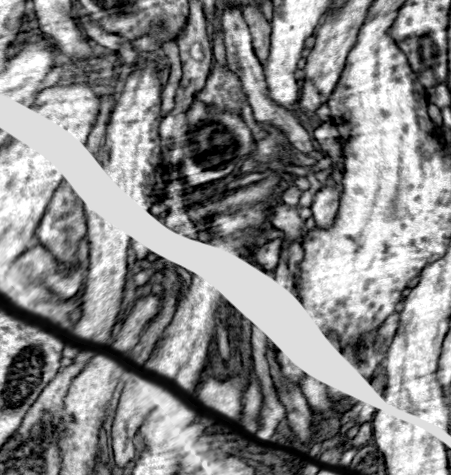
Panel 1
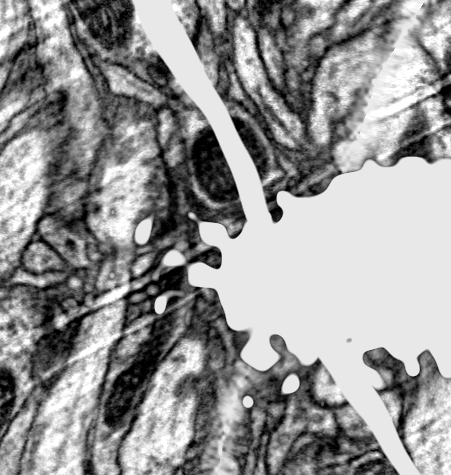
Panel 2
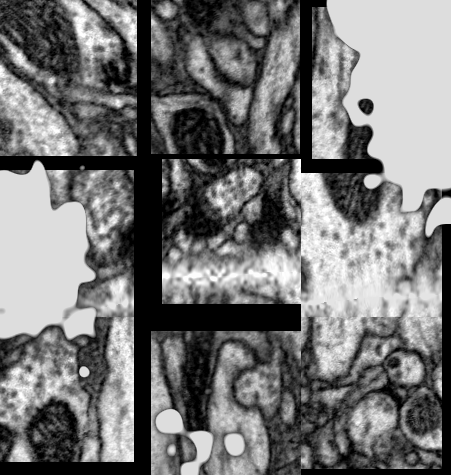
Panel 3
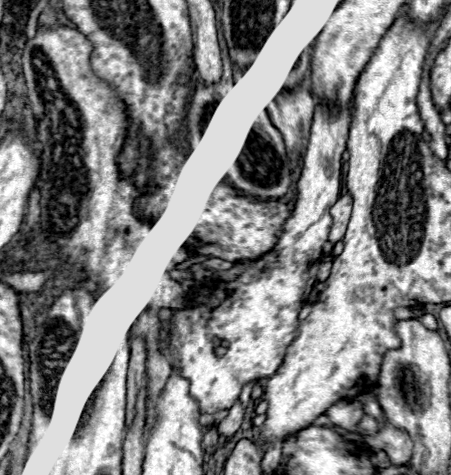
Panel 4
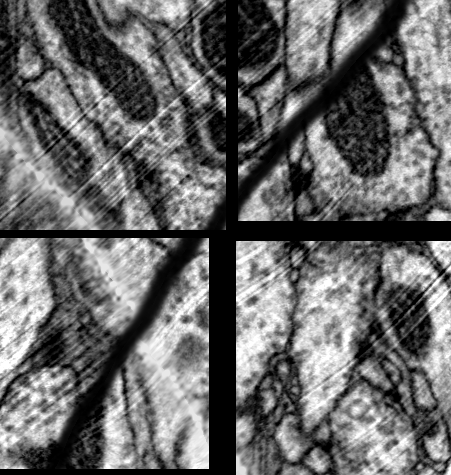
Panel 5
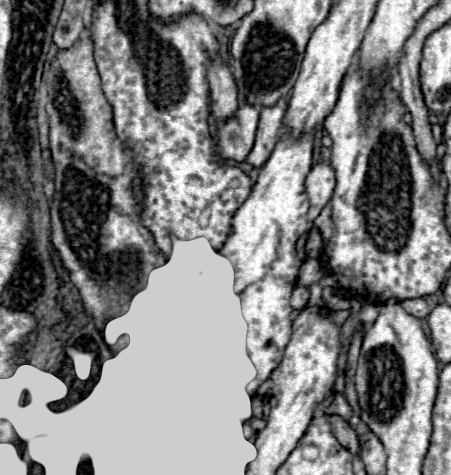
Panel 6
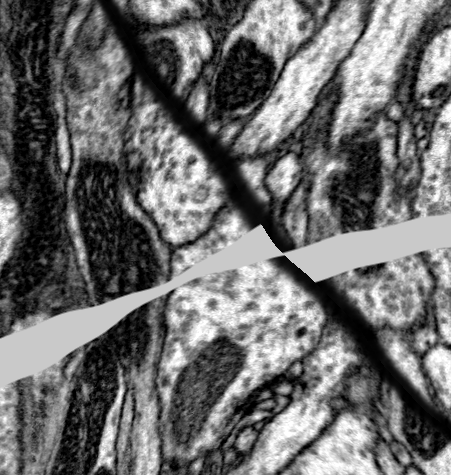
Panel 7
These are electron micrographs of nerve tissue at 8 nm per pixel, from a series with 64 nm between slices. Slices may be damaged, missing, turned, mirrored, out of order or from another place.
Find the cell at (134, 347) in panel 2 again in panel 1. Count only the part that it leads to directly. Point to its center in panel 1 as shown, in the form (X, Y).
(142, 315)

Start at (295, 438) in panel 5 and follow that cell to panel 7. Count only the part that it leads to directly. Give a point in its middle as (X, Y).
(246, 439)

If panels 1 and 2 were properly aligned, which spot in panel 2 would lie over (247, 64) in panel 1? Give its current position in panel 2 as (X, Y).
(255, 66)

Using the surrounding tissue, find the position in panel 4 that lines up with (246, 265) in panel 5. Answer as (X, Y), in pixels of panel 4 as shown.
(265, 296)

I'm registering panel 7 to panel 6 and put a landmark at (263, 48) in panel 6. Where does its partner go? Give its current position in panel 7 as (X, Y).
(246, 57)

